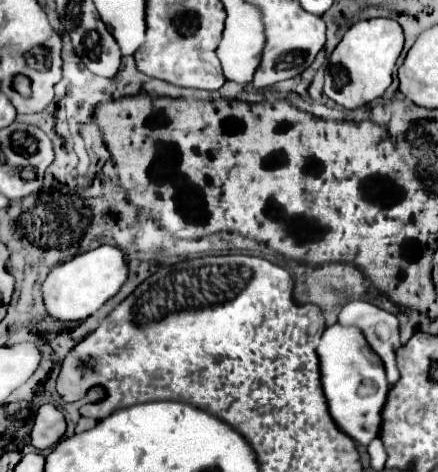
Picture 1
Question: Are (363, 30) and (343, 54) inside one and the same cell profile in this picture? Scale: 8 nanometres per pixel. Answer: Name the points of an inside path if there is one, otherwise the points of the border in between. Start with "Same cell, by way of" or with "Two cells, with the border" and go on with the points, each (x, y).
Same cell, by way of (360, 47)

